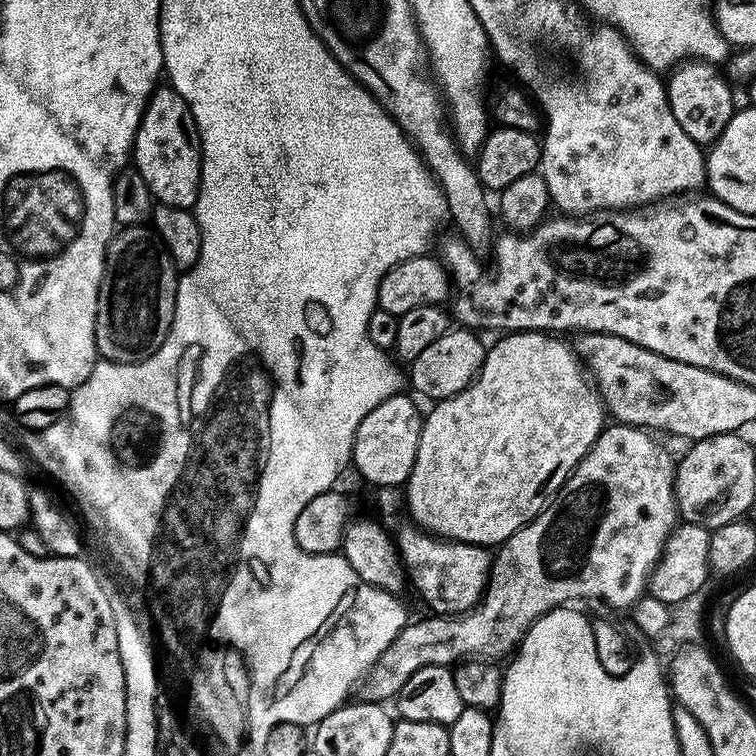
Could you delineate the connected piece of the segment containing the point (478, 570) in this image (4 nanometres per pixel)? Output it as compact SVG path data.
M408 522L400 533L395 533L394 539L411 587L412 584L416 587L417 594L433 608L433 613L455 616L471 612L479 604L488 586L494 557L487 547L445 540L425 532L412 522Z

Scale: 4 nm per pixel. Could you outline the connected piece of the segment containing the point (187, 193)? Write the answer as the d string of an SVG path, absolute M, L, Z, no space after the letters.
M171 86L157 87L144 107L144 114L140 117L140 125L136 131L136 140L132 144L131 159L134 161L135 171L146 182L153 201L174 206L175 208L195 209L196 199L200 197L200 135L192 117L190 106Z

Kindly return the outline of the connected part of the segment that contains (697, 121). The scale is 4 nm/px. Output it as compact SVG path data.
M689 58L681 60L666 76L670 110L678 126L682 126L688 137L701 146L716 143L738 108L738 104L732 101L733 85L726 79L725 73L716 68L719 67L707 60Z

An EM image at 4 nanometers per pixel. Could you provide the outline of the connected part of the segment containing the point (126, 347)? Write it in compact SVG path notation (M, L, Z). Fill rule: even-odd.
M124 226L113 235L108 242L108 251L104 254L104 277L100 283L100 297L98 298L98 314L96 315L96 351L103 359L112 360L115 364L137 364L148 356L153 356L164 344L168 331L174 318L176 309L176 286L178 283L178 270L172 264L170 254L165 250L164 243L160 241L155 231L148 226Z

